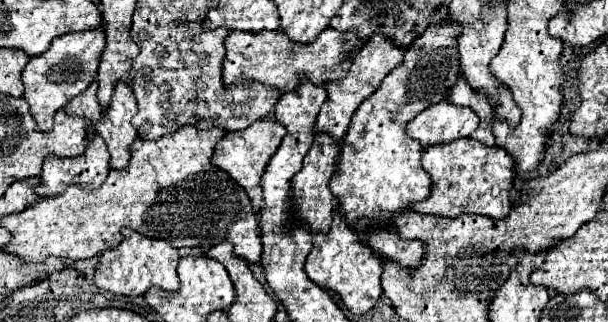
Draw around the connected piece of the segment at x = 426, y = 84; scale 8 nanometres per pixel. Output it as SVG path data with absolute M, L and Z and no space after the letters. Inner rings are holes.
M445 21L437 27L429 27L407 47L403 63L393 69L381 81L379 89L357 107L349 131L341 141L337 173L329 183L333 195L339 199L347 225L359 235L361 243L403 269L417 269L421 265L425 243L419 239L403 239L391 219L409 211L409 203L423 201L431 193L429 173L423 171L419 163L421 145L417 145L415 139L409 139L405 125L433 101L443 101L447 97L449 87L459 75L455 41L459 33L461 29L455 23ZM363 217L373 219L373 227L367 235L365 231L357 231L357 223Z

